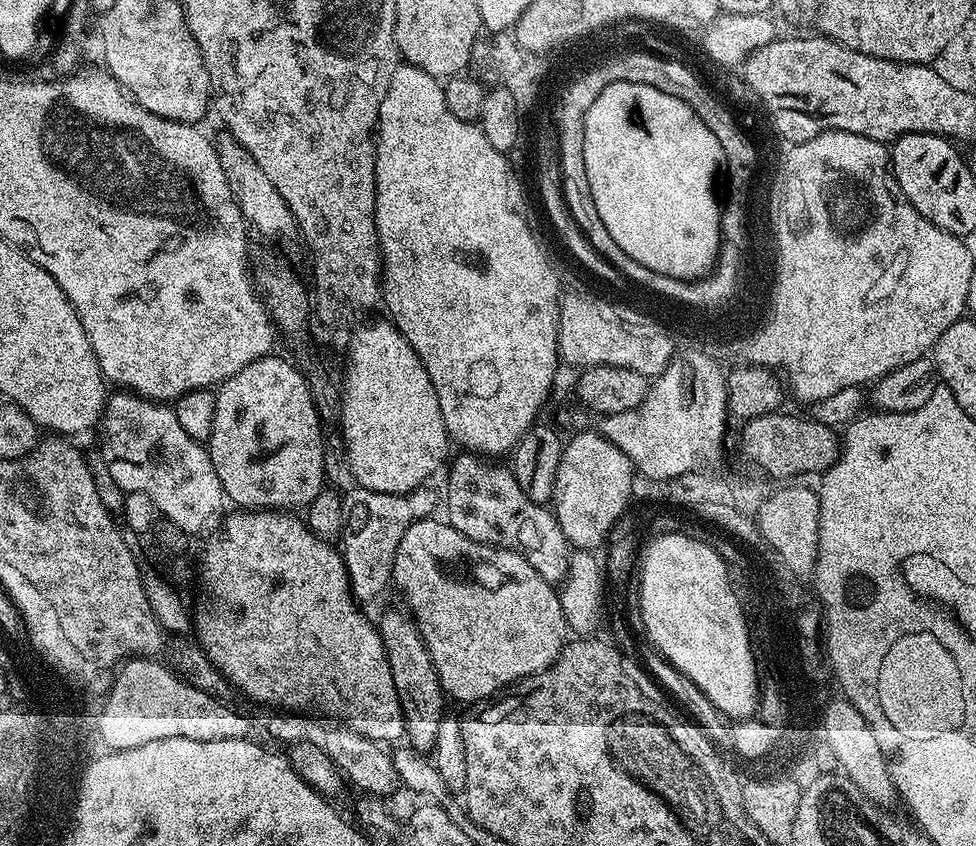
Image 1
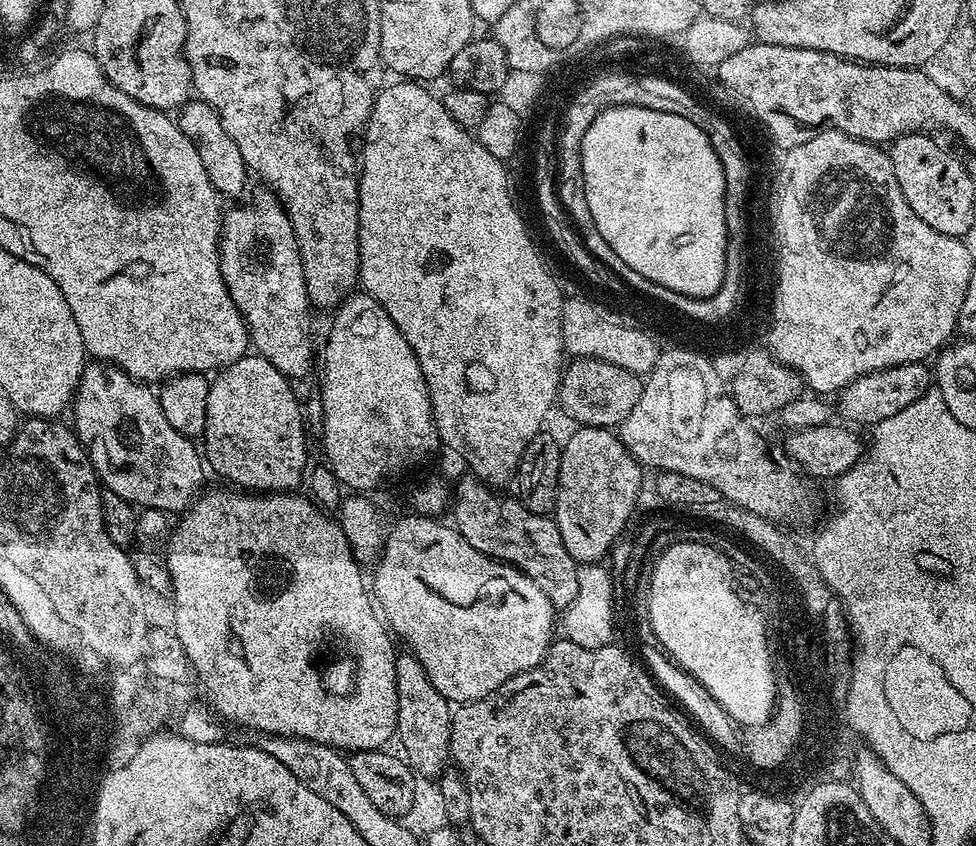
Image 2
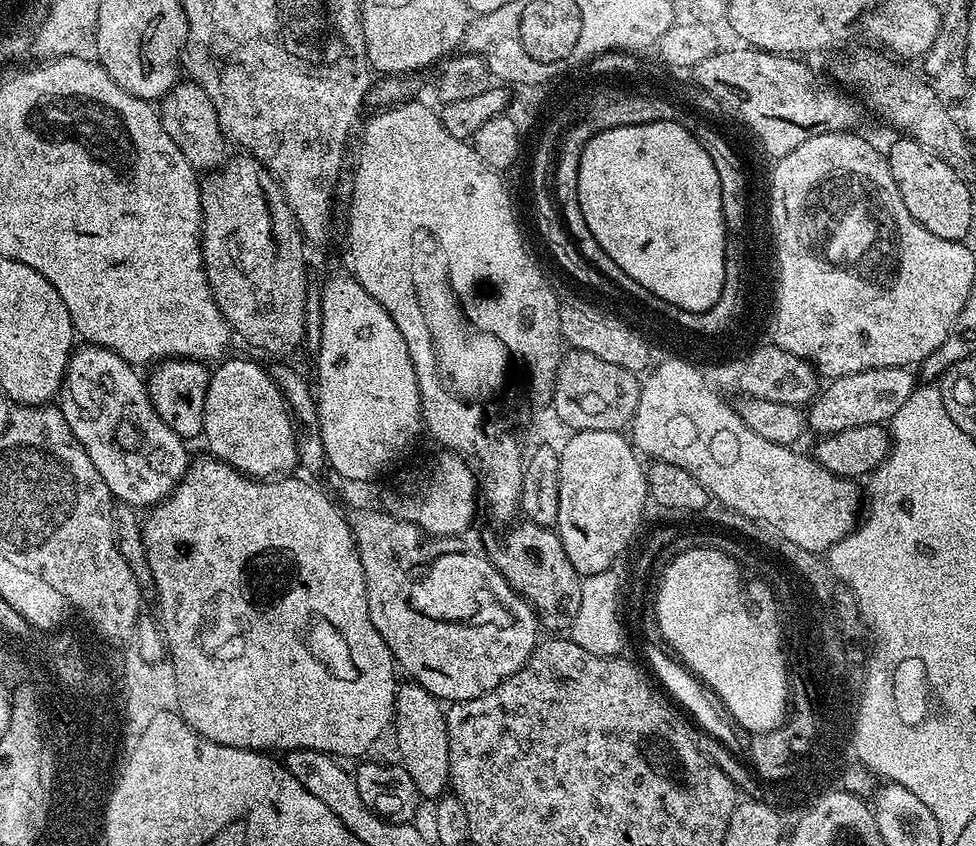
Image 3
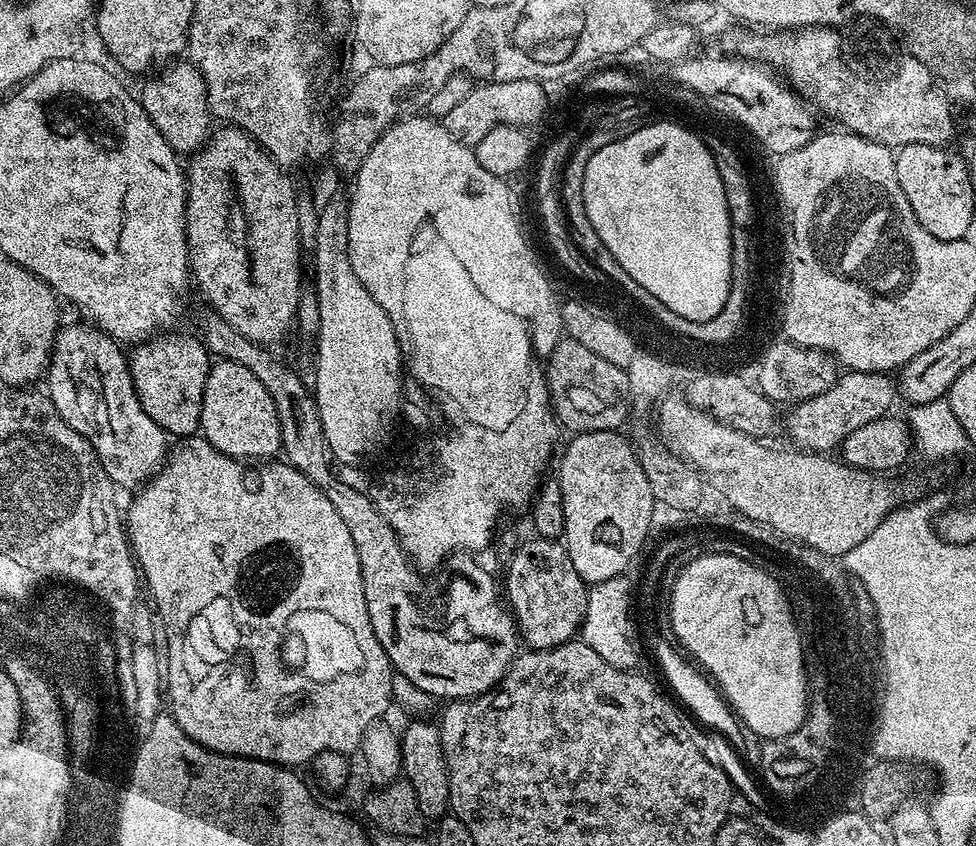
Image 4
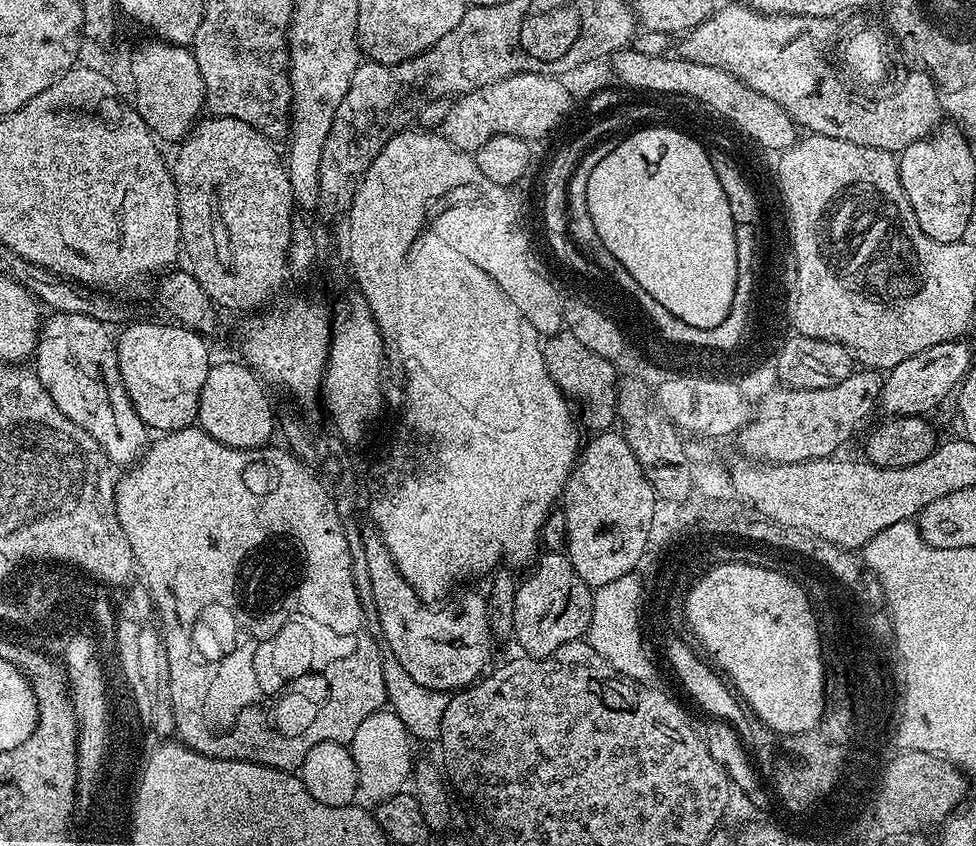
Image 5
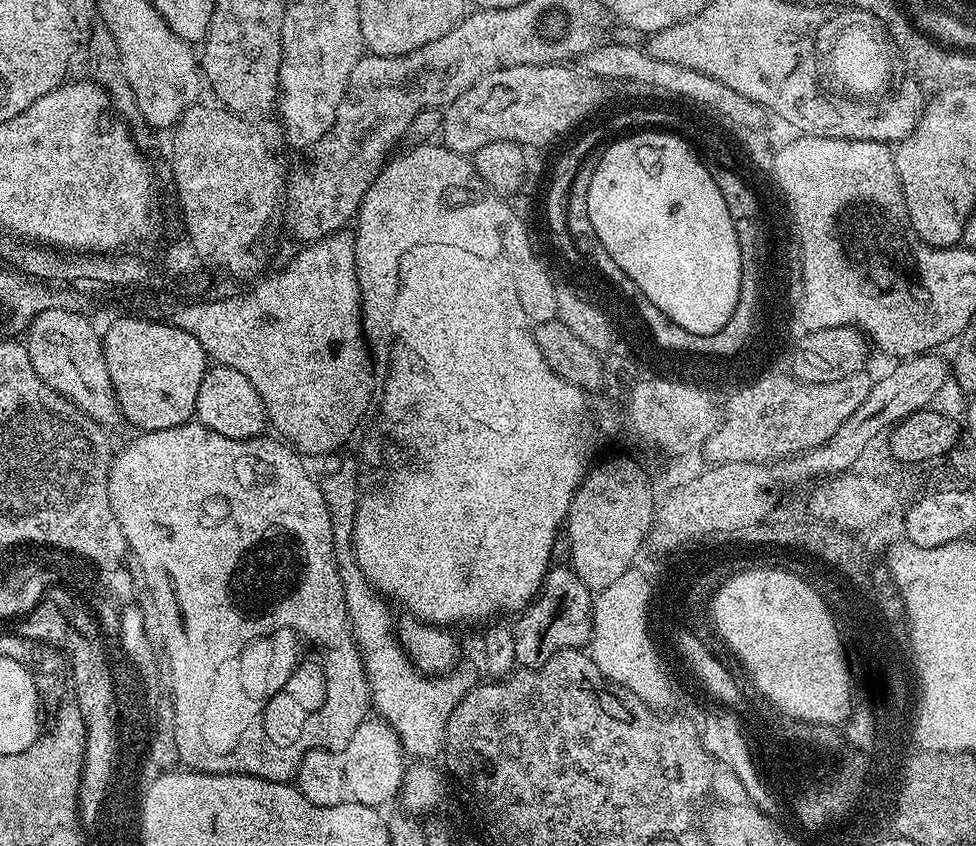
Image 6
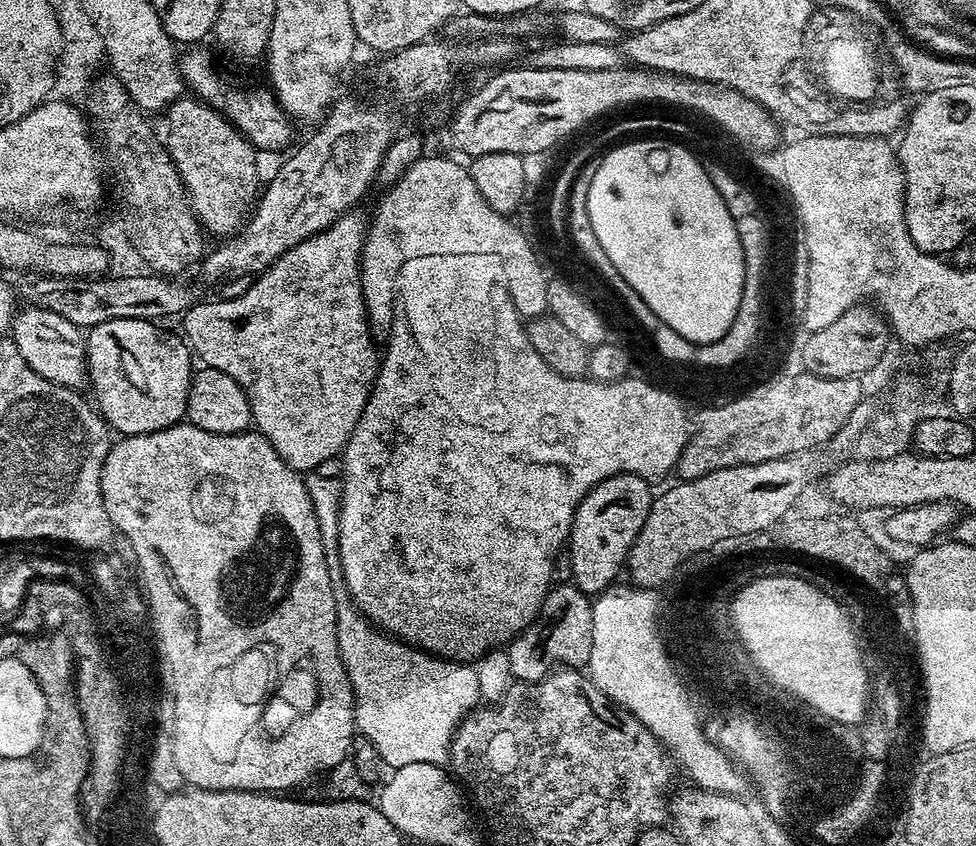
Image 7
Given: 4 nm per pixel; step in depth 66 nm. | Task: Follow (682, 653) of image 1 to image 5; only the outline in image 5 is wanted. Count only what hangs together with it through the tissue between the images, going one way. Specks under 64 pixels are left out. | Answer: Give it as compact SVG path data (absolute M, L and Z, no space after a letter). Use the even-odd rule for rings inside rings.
M709 567L707 571L696 577L688 589L683 599L682 612L683 615L688 615L688 624L692 627L693 634L700 636L701 642L708 644L710 651L716 652L715 667L727 677L741 701L751 709L752 715L761 719L772 734L778 732L791 734L795 727L808 728L808 723L815 723L816 716L821 711L820 656L816 656L816 632L812 632L812 616L808 616L808 604L804 604L804 596L800 596L800 592L796 592L796 587L792 588L788 580L783 580L780 576L772 576L772 572L760 572L760 568L725 568L720 571L716 567Z

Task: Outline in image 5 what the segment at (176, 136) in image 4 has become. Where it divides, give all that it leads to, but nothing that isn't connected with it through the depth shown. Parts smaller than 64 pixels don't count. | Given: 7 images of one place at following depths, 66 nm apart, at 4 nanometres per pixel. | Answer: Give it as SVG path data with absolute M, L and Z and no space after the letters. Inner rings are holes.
M159 38L149 41L138 45L130 56L130 88L136 91L134 107L153 136L179 142L192 131L199 112L206 108L202 70L198 70L194 54L185 45L169 44Z

